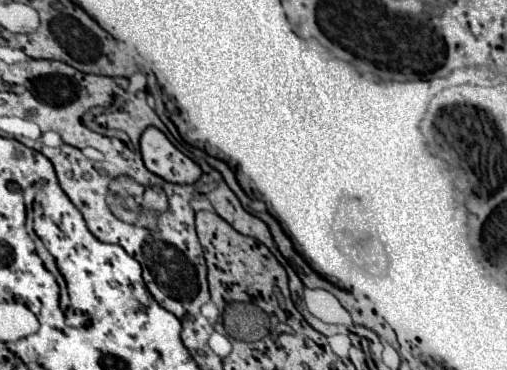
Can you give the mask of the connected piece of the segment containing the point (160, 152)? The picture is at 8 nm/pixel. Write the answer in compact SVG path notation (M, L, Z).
M147 127L141 135L141 155L147 169L171 183L195 183L203 171L183 155L157 127Z

